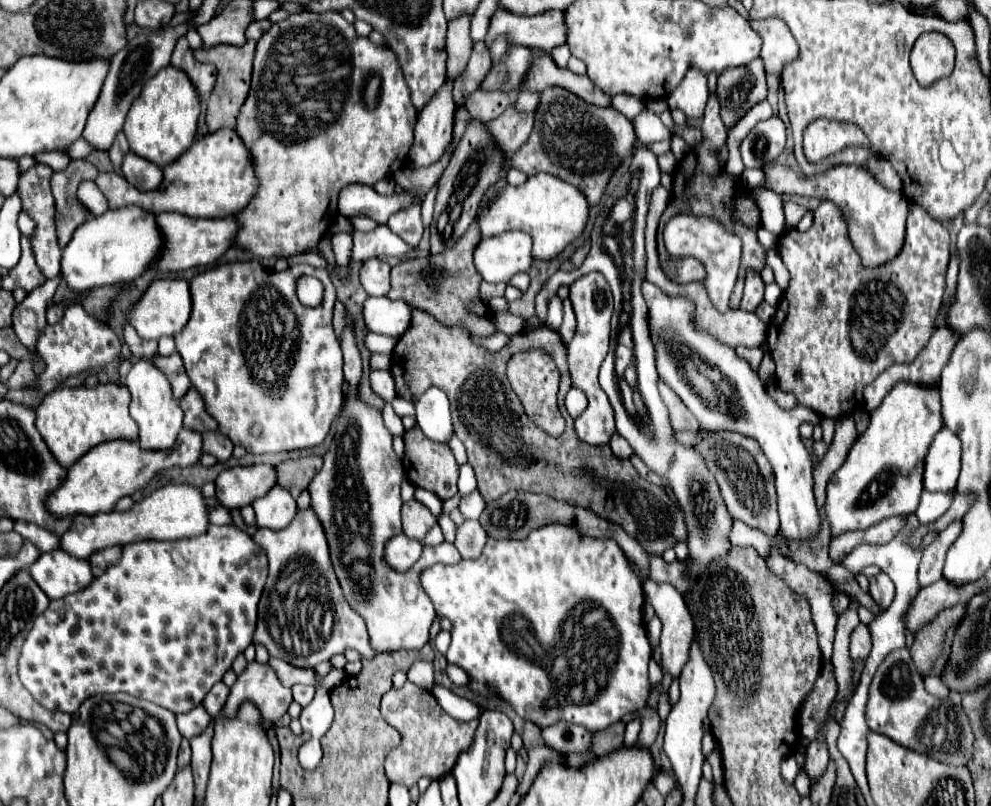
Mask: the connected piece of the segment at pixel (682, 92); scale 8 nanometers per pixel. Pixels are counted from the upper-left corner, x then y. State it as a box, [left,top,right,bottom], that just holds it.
[668,69,708,119]

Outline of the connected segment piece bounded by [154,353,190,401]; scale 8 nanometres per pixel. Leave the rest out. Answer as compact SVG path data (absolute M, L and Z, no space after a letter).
M172 353L170 357L162 357L158 355L154 365L168 377L170 385L172 385L172 393L174 393L174 399L182 399L182 395L190 389L190 379L182 367L182 359L178 353Z

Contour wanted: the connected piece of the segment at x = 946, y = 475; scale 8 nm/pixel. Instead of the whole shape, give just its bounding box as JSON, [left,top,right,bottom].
[924,427,962,491]

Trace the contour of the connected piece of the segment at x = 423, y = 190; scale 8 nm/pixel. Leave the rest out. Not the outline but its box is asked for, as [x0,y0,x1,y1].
[394,143,454,195]

